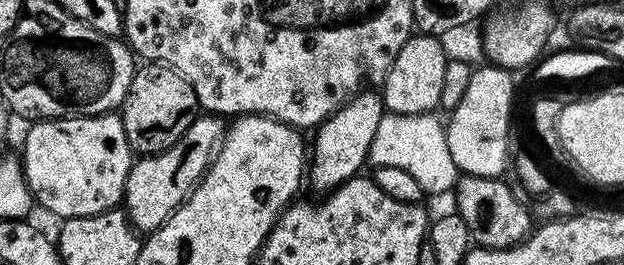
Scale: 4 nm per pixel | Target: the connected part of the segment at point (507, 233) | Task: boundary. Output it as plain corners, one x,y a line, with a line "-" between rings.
466,173
455,186
455,211
467,223
470,238
482,249
506,249
529,236
535,221
529,218
526,202
520,201
514,186
501,177
480,177

